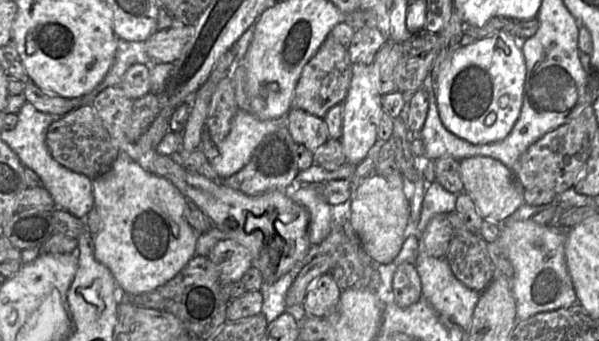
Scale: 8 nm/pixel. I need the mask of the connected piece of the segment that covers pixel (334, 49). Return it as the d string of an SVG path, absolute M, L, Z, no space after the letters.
M329 35L305 65L294 90L292 107L323 118L331 107L345 100L352 74L353 63L347 45Z

